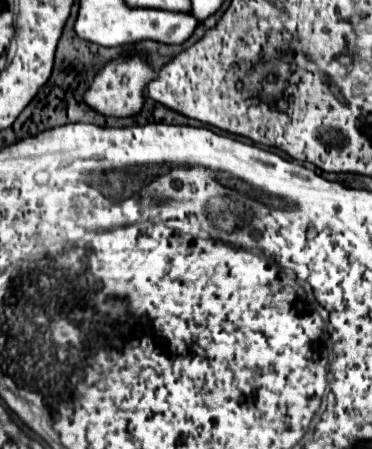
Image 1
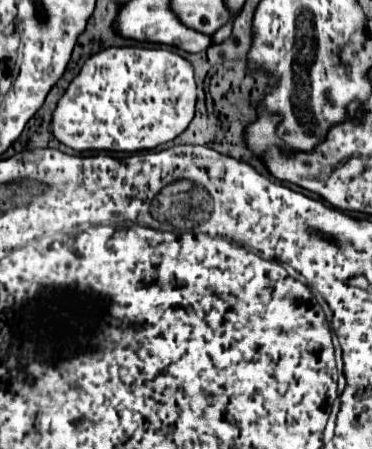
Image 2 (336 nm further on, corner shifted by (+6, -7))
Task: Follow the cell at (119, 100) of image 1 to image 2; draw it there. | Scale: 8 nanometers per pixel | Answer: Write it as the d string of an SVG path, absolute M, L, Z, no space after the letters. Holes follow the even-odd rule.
M108 47L86 59L80 73L58 101L52 117L52 133L60 143L76 151L136 153L178 137L192 121L196 102L197 86L192 65L177 52L164 47Z

